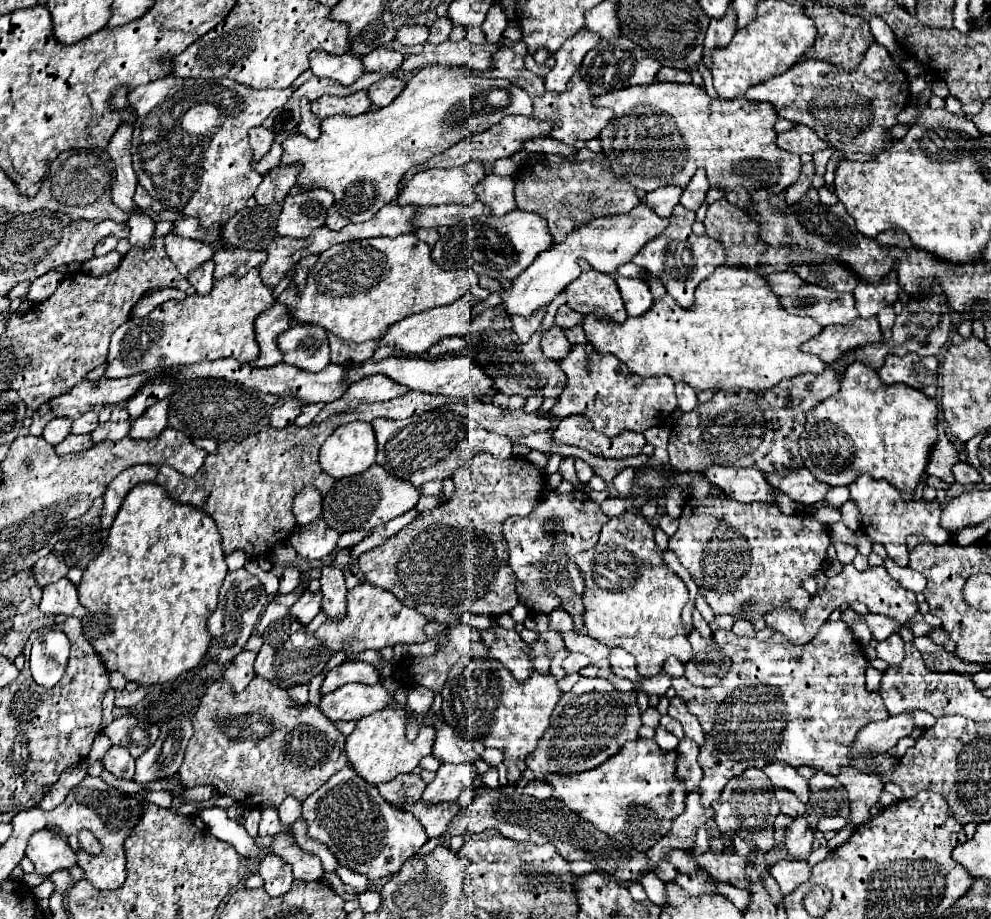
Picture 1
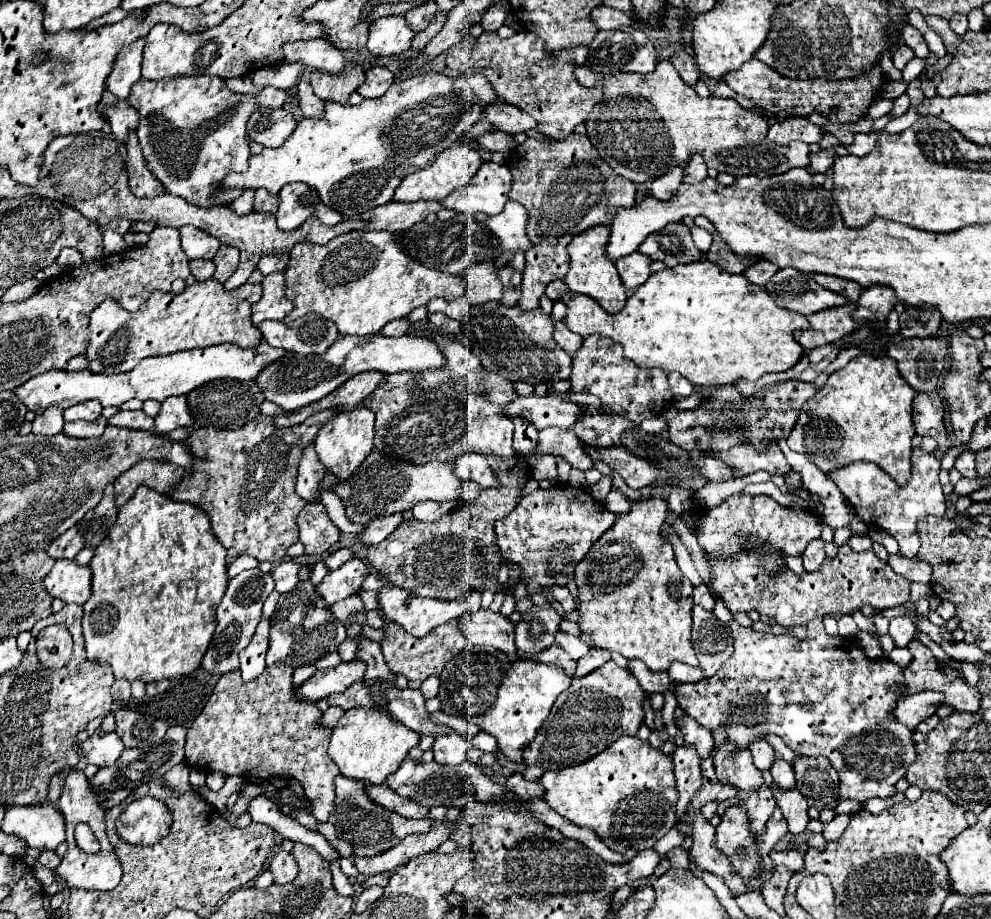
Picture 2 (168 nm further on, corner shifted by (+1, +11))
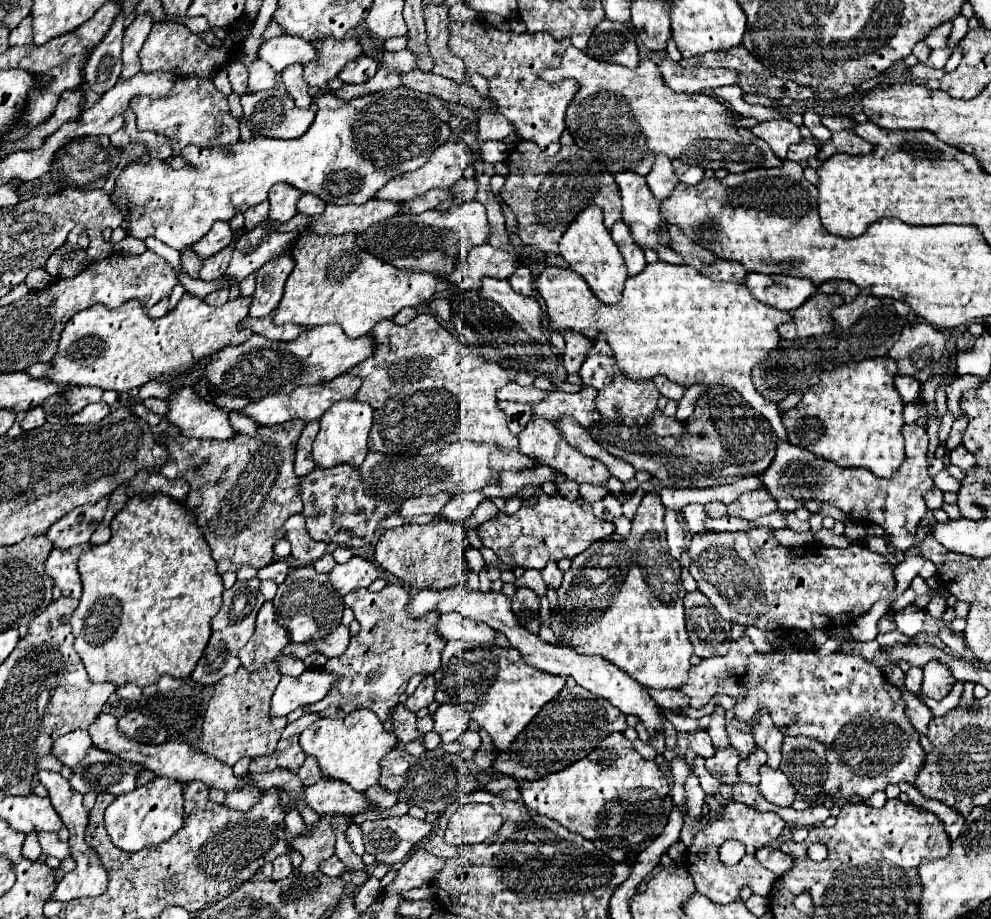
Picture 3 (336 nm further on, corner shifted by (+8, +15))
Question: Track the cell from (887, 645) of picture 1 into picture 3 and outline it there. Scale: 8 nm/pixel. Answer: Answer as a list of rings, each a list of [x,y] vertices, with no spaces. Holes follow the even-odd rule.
[[[916,607],[914,609],[902,609],[902,611],[896,611],[892,615],[894,623],[896,623],[896,629],[908,637],[916,637],[920,631],[922,631],[922,623],[924,623],[924,611]]]

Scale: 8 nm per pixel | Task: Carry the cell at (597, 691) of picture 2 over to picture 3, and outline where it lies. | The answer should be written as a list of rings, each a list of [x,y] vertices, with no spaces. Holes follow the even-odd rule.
[[[564,687],[562,693],[530,725],[516,737],[508,753],[500,753],[494,761],[494,769],[502,775],[514,777],[514,779],[540,779],[546,773],[560,771],[578,759],[586,757],[592,749],[600,745],[602,739],[606,739],[614,731],[624,731],[628,727],[626,715],[614,705],[610,705],[602,697],[584,697],[582,687]]]

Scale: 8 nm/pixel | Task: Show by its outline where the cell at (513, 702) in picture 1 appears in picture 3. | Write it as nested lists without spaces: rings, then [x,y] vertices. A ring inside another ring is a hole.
[[[448,641],[442,651],[442,665],[434,673],[436,679],[436,703],[458,703],[462,705],[470,719],[476,721],[480,727],[484,727],[492,743],[498,751],[510,751],[510,745],[514,743],[514,737],[522,733],[522,729],[534,719],[534,715],[552,699],[558,695],[558,691],[566,685],[564,677],[554,677],[548,673],[542,673],[540,669],[534,669],[532,665],[526,665],[522,661],[522,655],[516,649],[502,649],[496,645],[474,645],[464,641]]]

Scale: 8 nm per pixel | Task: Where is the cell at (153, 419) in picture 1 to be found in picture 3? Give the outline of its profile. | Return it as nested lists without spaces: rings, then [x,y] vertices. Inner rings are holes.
[[[192,387],[174,391],[174,397],[166,399],[166,419],[180,429],[184,437],[198,439],[230,439],[236,431],[228,423],[228,415],[216,409],[212,403],[200,399]]]

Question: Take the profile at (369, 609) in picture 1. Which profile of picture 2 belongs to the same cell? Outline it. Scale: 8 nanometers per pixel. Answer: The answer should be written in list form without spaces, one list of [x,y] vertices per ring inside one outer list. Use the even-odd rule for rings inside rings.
[[[393,585],[379,591],[379,605],[387,619],[399,623],[407,633],[415,637],[423,637],[429,633],[429,629],[457,619],[467,611],[465,597],[453,601],[425,599]]]

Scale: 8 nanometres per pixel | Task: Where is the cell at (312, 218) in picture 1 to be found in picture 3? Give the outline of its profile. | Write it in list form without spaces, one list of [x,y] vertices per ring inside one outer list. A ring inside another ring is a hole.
[[[284,183],[274,185],[270,189],[270,195],[268,195],[268,201],[270,201],[270,219],[274,219],[278,223],[290,221],[298,213],[298,209],[296,209],[298,197],[302,197],[302,191],[294,189],[290,185],[284,185]]]

